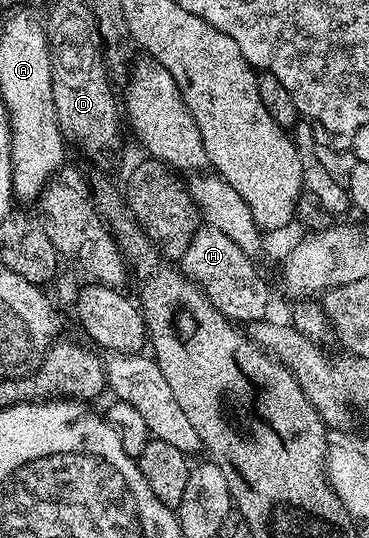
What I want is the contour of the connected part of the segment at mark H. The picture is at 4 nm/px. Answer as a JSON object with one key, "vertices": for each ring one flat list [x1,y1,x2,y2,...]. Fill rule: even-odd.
{"vertices":[[200,226,193,242,189,242,189,250,185,250,181,270,203,289,222,316,246,326,254,320,268,319,270,312,267,311,271,308,271,292,262,274,255,269,255,263,252,257,243,253,241,246,237,246,237,242,233,242,233,238,229,238,229,234,221,234,221,230,210,226]]}

